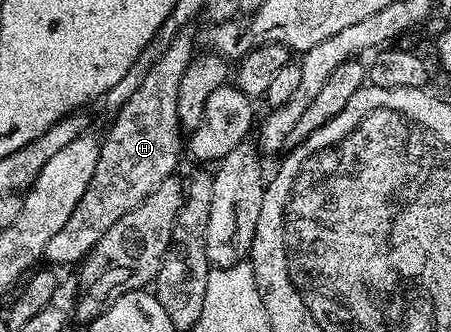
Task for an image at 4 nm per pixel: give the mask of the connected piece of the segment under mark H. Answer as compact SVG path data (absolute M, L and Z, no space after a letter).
M189 29L178 31L173 36L173 40L165 47L164 53L158 57L157 62L151 65L151 69L145 80L139 85L139 89L135 89L135 93L131 93L131 97L122 107L116 108L114 115L117 116L113 119L113 128L110 129L109 136L104 136L101 144L101 159L97 163L95 177L91 181L87 193L83 193L79 205L75 205L75 213L71 213L67 225L63 225L63 229L59 233L55 233L55 237L51 237L51 241L47 245L45 255L51 262L80 264L89 254L90 249L99 241L99 237L103 237L103 233L107 233L107 229L111 229L111 225L115 225L115 221L119 221L119 217L123 217L123 213L138 207L148 197L149 192L154 191L164 179L170 178L176 172L173 170L176 169L177 162L181 159L181 147L183 151L183 139L180 139L183 132L177 108L179 81L183 81L183 73L188 69L189 62L194 55L192 33L189 32Z

